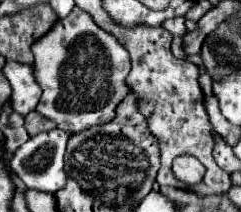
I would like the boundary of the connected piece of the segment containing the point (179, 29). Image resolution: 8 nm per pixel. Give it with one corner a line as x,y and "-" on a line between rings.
173,17
173,19
165,19
163,21
163,27
171,33
171,35
179,35
183,37
187,31
185,31
185,19
183,17

